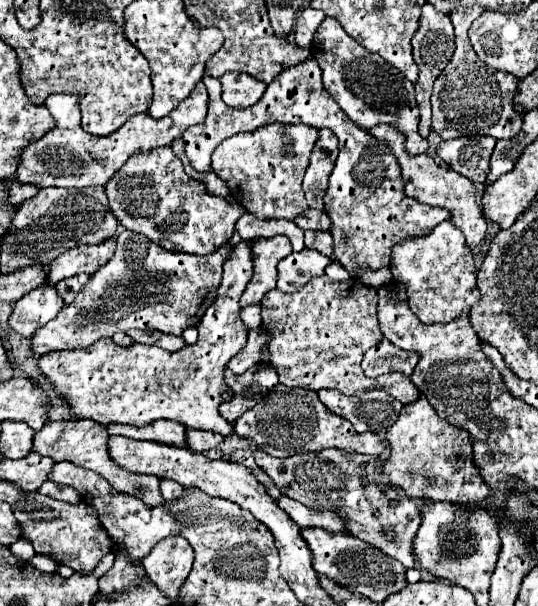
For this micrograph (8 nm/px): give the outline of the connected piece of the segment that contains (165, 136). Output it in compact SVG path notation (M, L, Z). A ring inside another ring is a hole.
M200 82L192 90L192 94L180 102L168 116L156 120L150 114L132 116L116 134L108 138L92 138L80 126L80 102L76 94L52 94L45 106L54 114L56 128L50 130L40 142L34 142L24 150L24 162L20 162L20 170L16 170L16 178L22 184L34 184L36 188L58 186L58 188L88 188L88 186L104 186L114 172L138 152L148 152L158 146L170 146L172 140L180 138L190 126L204 122L206 118L206 86Z

